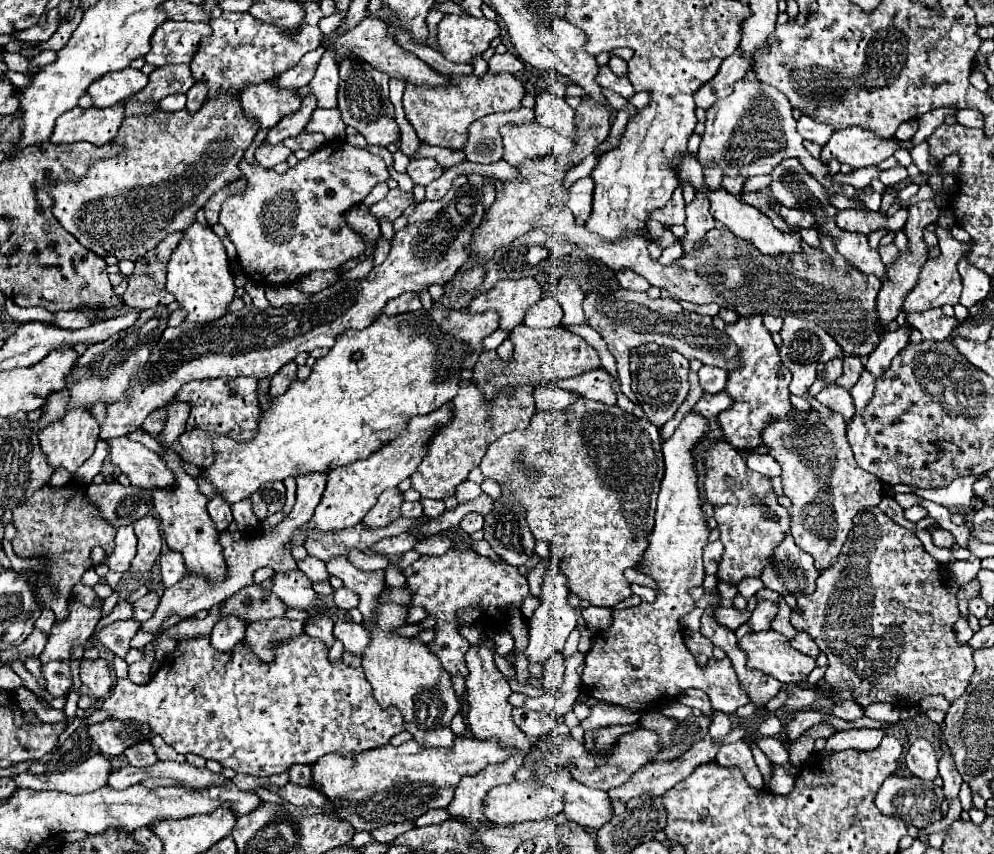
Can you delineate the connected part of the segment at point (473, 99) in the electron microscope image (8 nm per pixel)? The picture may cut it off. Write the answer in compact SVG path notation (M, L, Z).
M446 74L450 84L446 86L414 86L406 82L404 90L404 112L406 120L412 124L418 138L428 146L442 146L450 150L462 150L466 144L468 126L494 112L508 112L520 108L520 100L524 98L524 84L512 74L490 74L484 76L468 74L468 76L454 76Z

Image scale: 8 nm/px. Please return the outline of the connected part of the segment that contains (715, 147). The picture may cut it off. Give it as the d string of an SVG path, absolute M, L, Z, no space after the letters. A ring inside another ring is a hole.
M738 80L728 98L722 98L708 108L706 132L698 152L700 164L718 162L726 168L728 176L760 176L770 174L786 158L798 158L822 186L834 182L834 176L826 176L824 164L818 158L812 158L802 146L802 136L796 132L796 120L792 118L792 106L778 88L762 82Z

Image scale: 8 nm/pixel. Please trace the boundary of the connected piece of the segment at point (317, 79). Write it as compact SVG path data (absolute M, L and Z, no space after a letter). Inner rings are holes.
M324 54L320 60L320 66L316 70L316 76L310 82L312 94L318 98L318 106L320 108L332 108L338 104L336 94L338 94L338 84L340 84L340 76L338 76L338 64L332 58L334 54Z

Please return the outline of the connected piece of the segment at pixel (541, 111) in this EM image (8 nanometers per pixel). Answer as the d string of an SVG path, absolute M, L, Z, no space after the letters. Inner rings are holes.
M552 92L536 94L534 114L542 126L552 128L566 138L574 136L574 110L566 104L564 98L554 96Z

